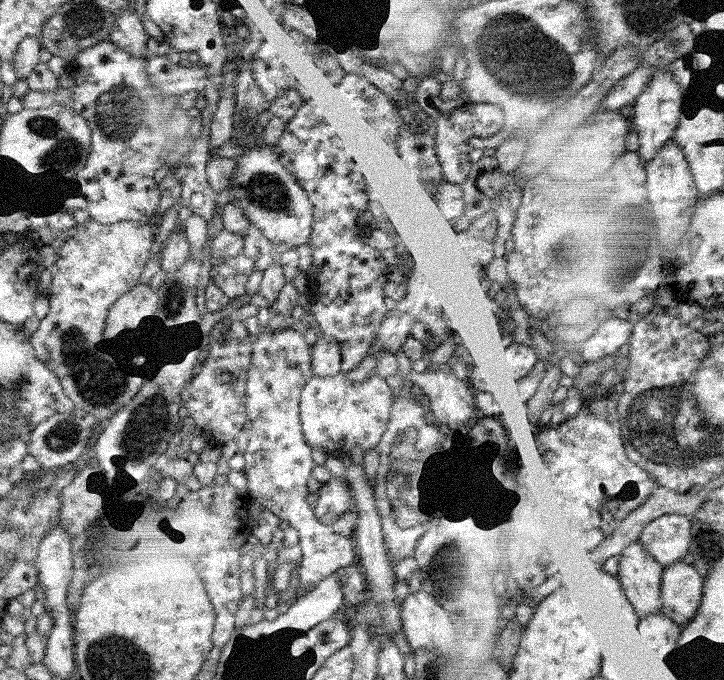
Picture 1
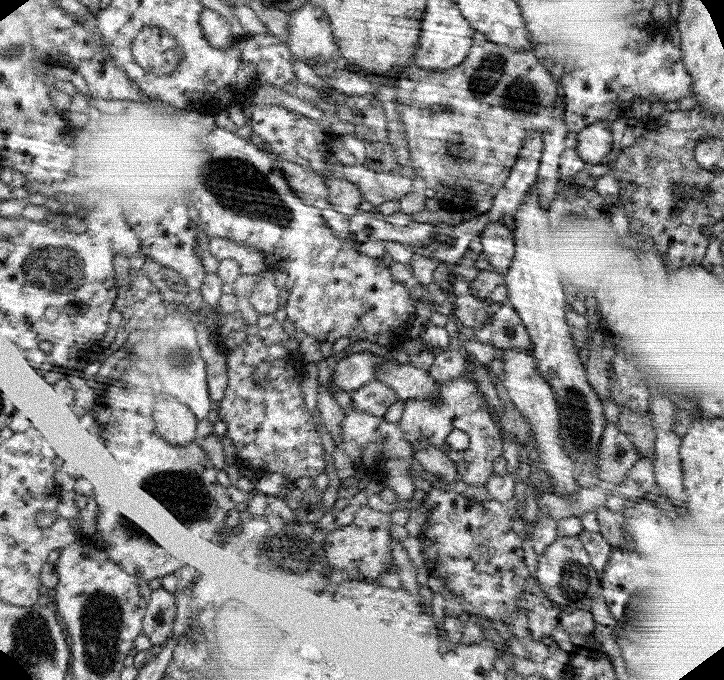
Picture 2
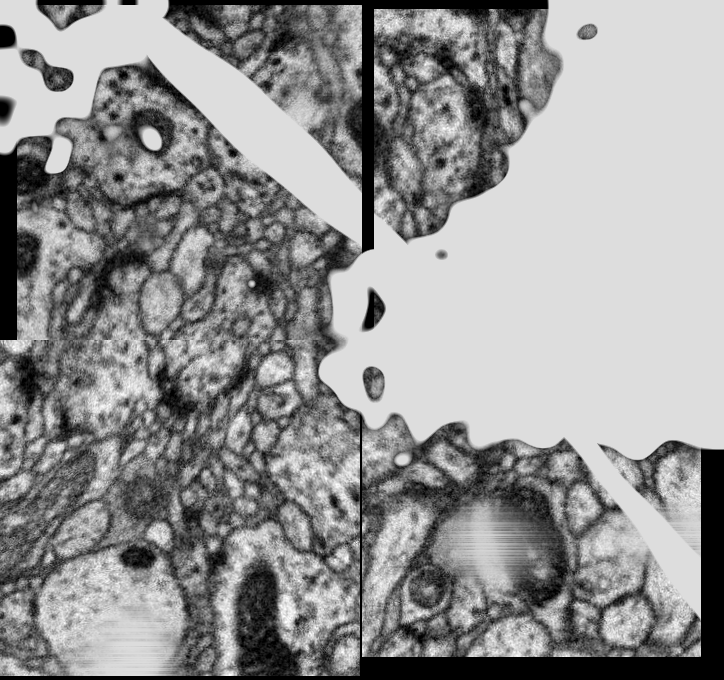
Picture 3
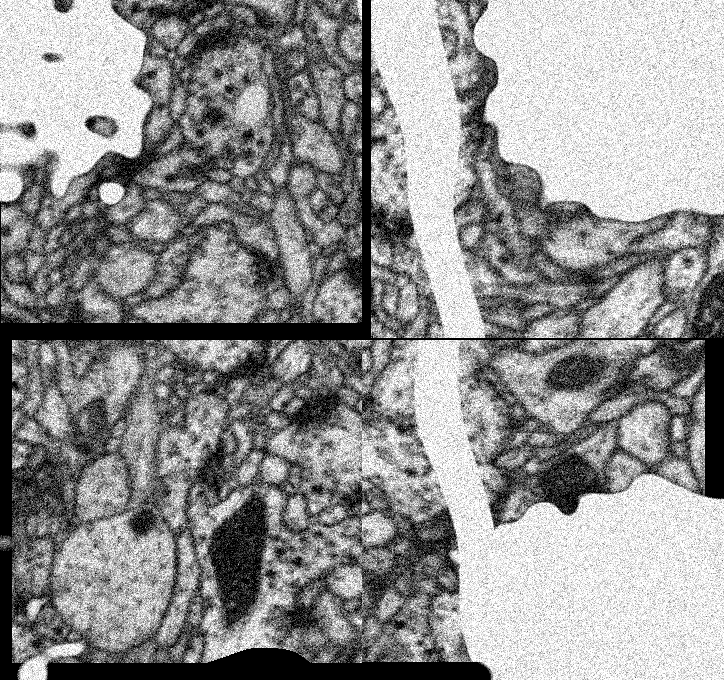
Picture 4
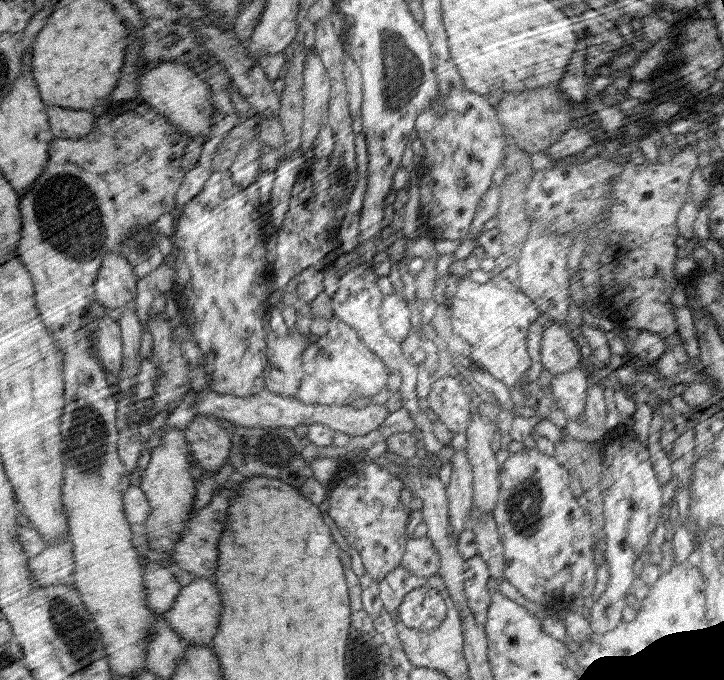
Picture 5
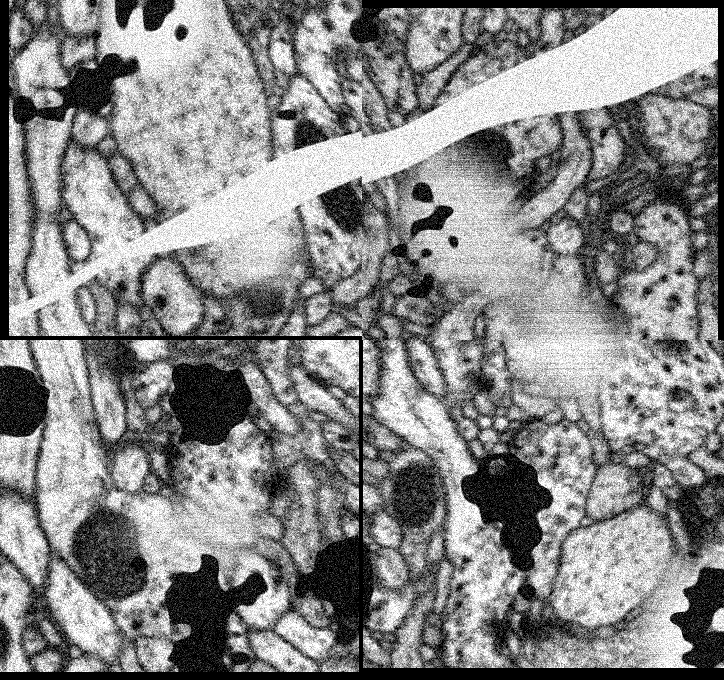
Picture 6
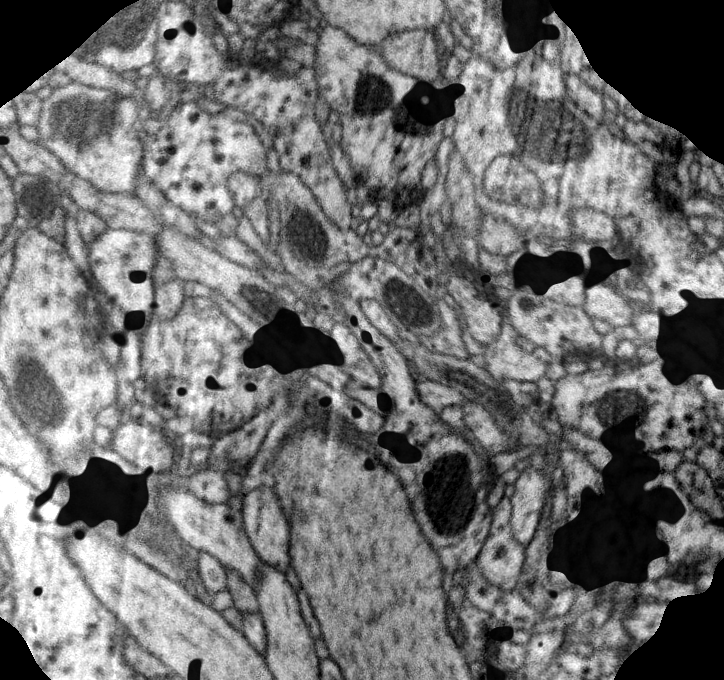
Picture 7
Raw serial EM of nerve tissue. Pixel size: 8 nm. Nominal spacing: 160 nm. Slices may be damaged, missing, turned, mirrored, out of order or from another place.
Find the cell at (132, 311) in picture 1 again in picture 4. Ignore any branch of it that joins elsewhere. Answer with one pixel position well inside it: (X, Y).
(125, 276)

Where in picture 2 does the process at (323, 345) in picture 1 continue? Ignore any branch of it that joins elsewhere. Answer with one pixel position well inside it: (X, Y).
(354, 371)

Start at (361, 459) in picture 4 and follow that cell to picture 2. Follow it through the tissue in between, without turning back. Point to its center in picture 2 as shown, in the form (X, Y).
(464, 407)

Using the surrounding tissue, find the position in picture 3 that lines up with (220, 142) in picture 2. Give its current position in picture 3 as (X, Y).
(385, 78)

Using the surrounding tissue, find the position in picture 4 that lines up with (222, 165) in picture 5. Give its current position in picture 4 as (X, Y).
(414, 525)

